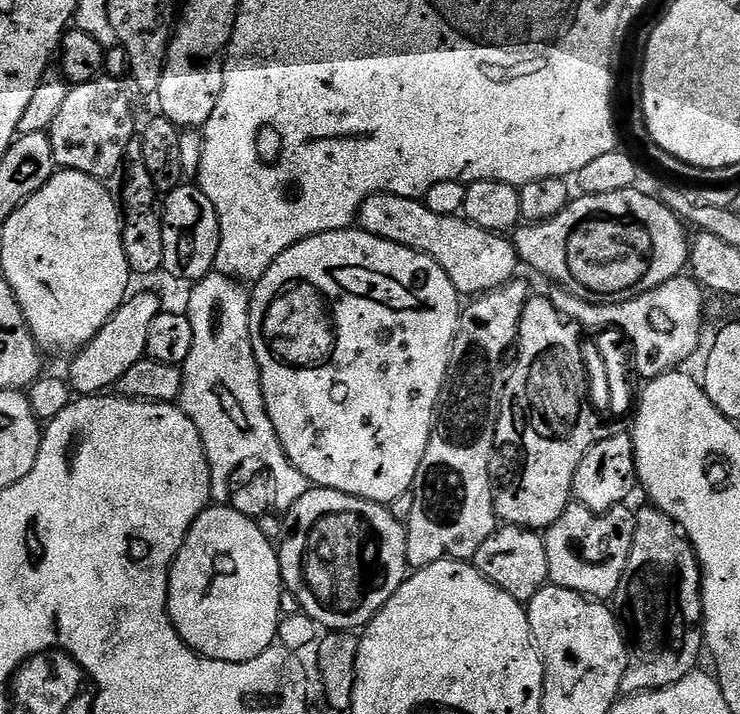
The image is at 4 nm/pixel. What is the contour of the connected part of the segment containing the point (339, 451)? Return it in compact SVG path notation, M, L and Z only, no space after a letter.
M353 226L337 232L311 236L290 246L290 250L278 254L270 270L266 270L266 274L262 274L262 278L255 281L250 299L250 338L260 367L260 385L266 414L270 414L270 422L274 422L278 442L282 442L282 450L288 461L298 470L298 474L306 477L309 485L338 490L342 494L350 494L354 498L385 506L391 506L394 498L410 492L418 474L418 466L422 466L426 446L432 437L432 425L440 402L440 391L443 390L444 380L448 377L448 363L460 330L462 297L456 291L454 282L450 282L446 270L442 270L442 266L438 266L438 262L434 262L434 258L426 254L406 246L398 246L398 242L386 242Z

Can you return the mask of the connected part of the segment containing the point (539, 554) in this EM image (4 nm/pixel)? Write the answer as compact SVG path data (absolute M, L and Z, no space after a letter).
M497 527L490 538L478 546L478 554L472 556L471 563L486 579L494 582L494 586L506 590L506 594L510 594L510 598L519 604L527 605L534 594L538 594L538 590L549 583L544 537L539 531L530 528Z

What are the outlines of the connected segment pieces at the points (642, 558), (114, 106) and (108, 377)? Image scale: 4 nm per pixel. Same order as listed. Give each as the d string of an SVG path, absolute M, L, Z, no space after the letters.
M645 506L644 509L639 509L636 512L636 529L634 530L634 542L630 546L630 558L626 562L626 570L622 574L622 582L618 582L618 590L616 591L615 596L612 597L610 601L611 607L614 609L616 614L616 620L620 624L620 627L624 629L624 644L628 648L628 665L626 666L626 674L622 678L622 686L620 687L621 693L624 694L635 694L638 692L653 692L659 688L668 688L674 682L678 682L682 678L686 678L686 674L697 671L698 665L696 664L700 660L700 652L705 651L704 647L704 611L702 610L702 594L700 593L700 563L696 560L696 551L692 549L692 544L688 541L688 537L681 532L680 528L676 523L674 523L670 517L664 515L663 512L657 510L657 508L651 506Z
M103 76L73 85L48 133L59 169L88 174L96 179L109 179L120 162L125 161L129 142L136 134L132 102L123 84L110 76Z
M152 292L129 295L119 310L108 319L106 326L102 326L102 330L90 338L88 345L71 357L72 365L68 368L66 379L73 393L77 397L98 396L115 389L122 376L135 363L145 359L150 325L161 310L162 304Z

